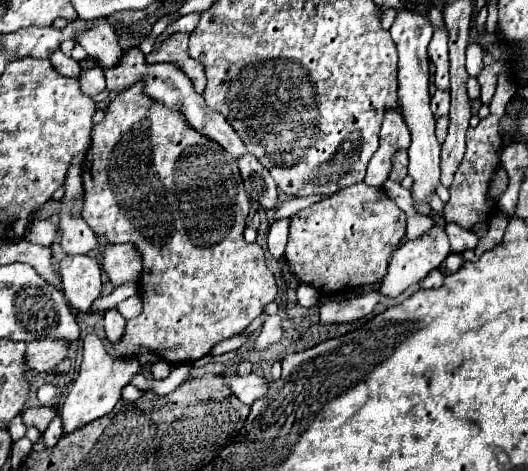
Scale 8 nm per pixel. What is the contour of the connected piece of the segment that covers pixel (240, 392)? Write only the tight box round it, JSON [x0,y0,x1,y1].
[220,364,268,404]

